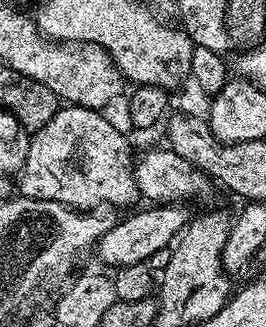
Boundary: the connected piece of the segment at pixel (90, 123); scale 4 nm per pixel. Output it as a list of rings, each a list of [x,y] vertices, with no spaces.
[[[63,105],[54,118],[30,138],[27,157],[19,172],[18,192],[28,199],[43,199],[65,204],[74,210],[95,211],[101,205],[123,207],[139,197],[133,175],[133,152],[126,137],[105,117],[100,110]]]

